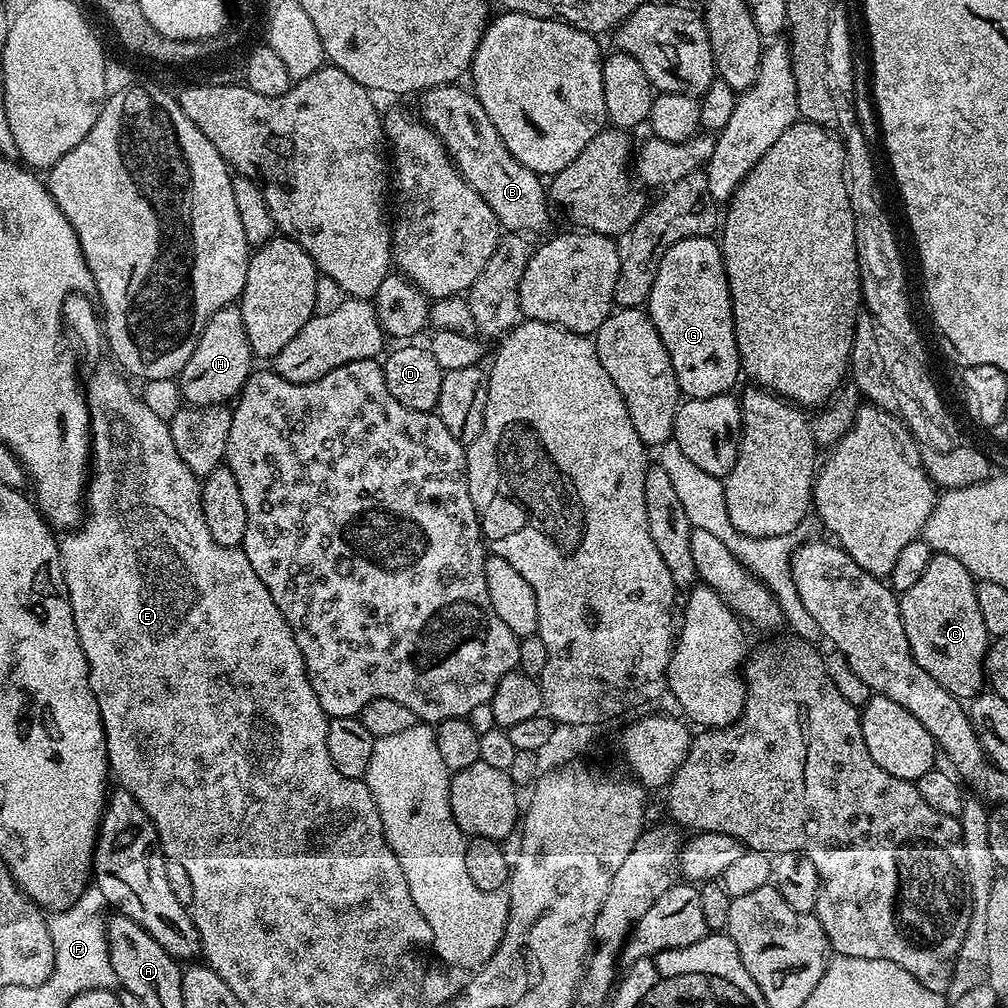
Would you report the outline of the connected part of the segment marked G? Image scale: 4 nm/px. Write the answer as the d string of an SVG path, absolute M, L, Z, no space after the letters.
M712 236L686 238L666 250L648 295L646 311L658 330L658 338L662 338L662 346L666 346L666 354L670 354L685 397L701 400L733 391L742 369L724 259Z

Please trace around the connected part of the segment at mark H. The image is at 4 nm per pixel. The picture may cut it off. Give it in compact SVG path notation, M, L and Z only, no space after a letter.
M229 306L218 310L210 322L206 322L198 338L198 346L194 346L194 354L190 354L186 366L179 374L183 403L194 408L214 408L235 401L254 371L252 363L254 357L246 338L246 326L242 326L239 307Z

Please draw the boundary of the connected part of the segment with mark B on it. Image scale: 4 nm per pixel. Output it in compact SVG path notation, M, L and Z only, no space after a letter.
M455 83L429 88L419 97L419 119L423 120L439 136L440 141L444 143L444 149L448 151L449 158L456 163L456 169L460 171L462 178L466 178L466 182L470 182L470 186L474 186L474 190L478 190L478 194L482 194L482 198L486 198L486 206L490 206L490 210L494 210L501 229L507 230L509 233L523 234L546 231L552 216L548 213L550 201L545 181L513 158L510 150L506 150L498 130L494 130L494 122L490 122L486 110L482 110L476 95L467 87L464 87L465 89L460 87L459 83Z

